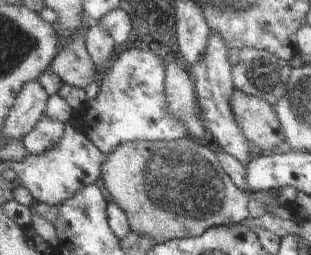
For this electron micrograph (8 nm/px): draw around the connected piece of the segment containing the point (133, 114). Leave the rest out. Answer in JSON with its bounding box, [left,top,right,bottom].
[71,46,189,156]

